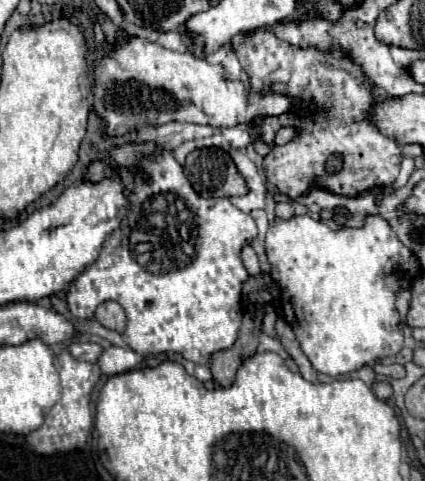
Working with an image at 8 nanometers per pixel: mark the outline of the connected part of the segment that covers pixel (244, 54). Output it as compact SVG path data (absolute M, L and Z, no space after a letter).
M255 29L253 33L241 33L233 39L233 51L241 63L241 67L247 71L251 79L251 87L255 91L277 91L293 97L305 97L313 103L313 119L297 119L295 115L281 115L263 119L263 137L265 143L273 145L275 133L281 127L295 127L297 137L291 139L287 145L273 145L271 153L263 159L263 171L269 183L273 183L283 195L287 195L291 201L299 199L309 187L321 187L327 191L333 191L337 195L353 195L363 193L373 187L387 187L395 181L399 171L399 159L401 149L393 139L387 139L371 125L371 109L375 99L371 97L371 87L365 81L365 73L359 65L351 61L351 57L343 55L341 51L323 53L317 49L299 49L293 47L281 39L277 39L269 29Z

